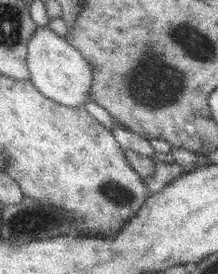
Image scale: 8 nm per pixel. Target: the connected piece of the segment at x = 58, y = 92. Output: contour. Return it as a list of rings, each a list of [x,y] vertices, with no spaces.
[[[39,26],[38,30],[30,41],[30,56],[28,57],[30,70],[32,71],[32,80],[41,93],[47,95],[50,99],[57,101],[67,107],[85,107],[85,104],[92,101],[93,83],[95,83],[95,70],[91,62],[84,56],[84,53],[77,49],[67,37],[61,37],[57,31],[53,31],[49,26]]]

